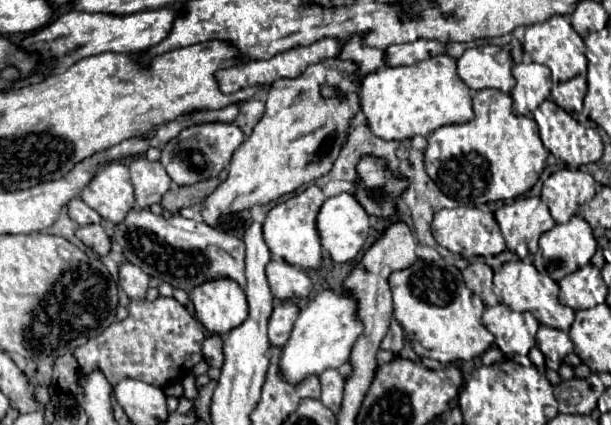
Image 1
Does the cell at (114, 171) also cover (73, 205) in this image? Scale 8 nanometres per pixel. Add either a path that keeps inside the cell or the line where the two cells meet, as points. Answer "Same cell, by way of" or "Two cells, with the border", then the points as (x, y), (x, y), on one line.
Two cells, with the border (80, 195), (90, 208), (93, 208), (100, 214), (104, 222)

